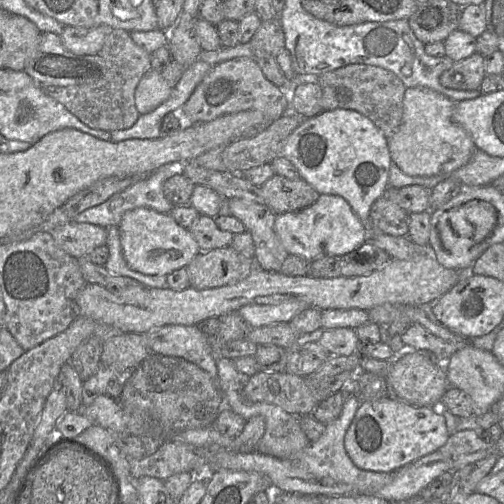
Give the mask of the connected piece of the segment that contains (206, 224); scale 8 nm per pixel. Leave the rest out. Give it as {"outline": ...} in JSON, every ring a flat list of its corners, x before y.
{"outline":[[199,215,188,231,196,240,201,251,229,247,234,237,231,232,219,229,214,218,206,215]]}

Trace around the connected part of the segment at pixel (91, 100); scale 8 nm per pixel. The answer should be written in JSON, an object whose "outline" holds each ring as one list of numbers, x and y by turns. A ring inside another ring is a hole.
{"outline":[[113,29,106,37,98,53,105,61,106,72,99,80,69,87,41,86,44,93,63,104,90,128,109,132,131,128,140,116,135,105,135,90,142,77,151,70,151,54,135,43,130,33]]}

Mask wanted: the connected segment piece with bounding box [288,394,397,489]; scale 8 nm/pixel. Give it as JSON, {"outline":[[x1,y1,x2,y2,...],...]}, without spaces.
{"outline":[[347,394,339,417,325,425,325,431,318,440,310,441,302,451,294,455,293,459,288,460,291,460,300,468,305,468,317,477,330,477,336,481,353,485,358,489,376,489,391,482,397,471,376,472,362,470,353,463,345,450,345,434,355,417,360,403,361,401,356,395]]}

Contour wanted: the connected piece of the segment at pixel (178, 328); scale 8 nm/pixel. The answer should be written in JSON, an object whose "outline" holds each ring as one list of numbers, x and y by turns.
{"outline":[[169,324,143,334,153,353,183,358,218,381,218,370,209,336,196,325]]}

